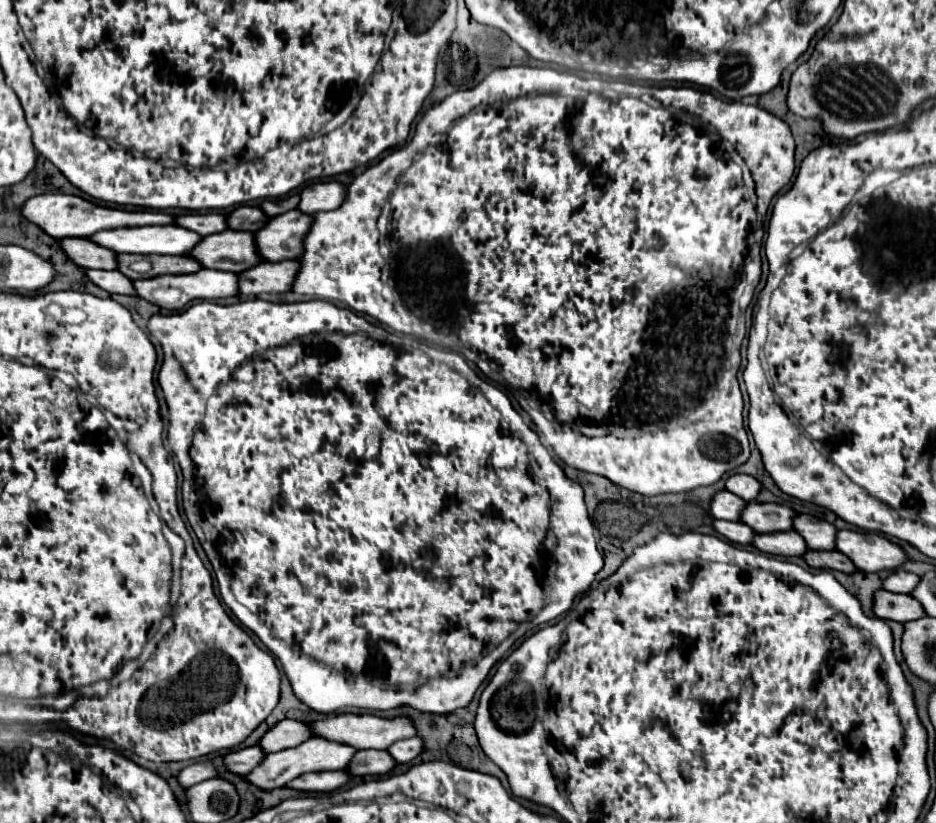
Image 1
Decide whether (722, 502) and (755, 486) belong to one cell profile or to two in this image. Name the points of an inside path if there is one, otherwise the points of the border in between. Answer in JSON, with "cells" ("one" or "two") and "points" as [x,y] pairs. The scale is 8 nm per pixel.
{"cells":"two","points":[[724,490],[730,491],[731,493],[733,493],[733,495],[737,495],[737,497],[744,499],[746,502]]}

